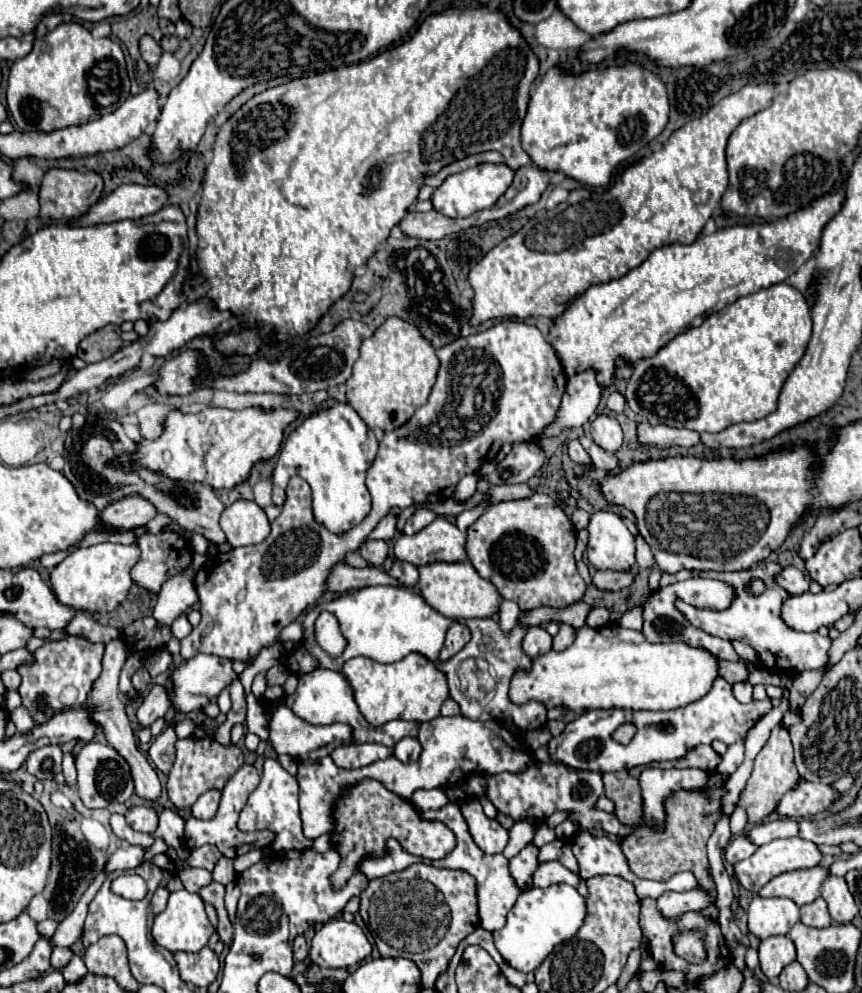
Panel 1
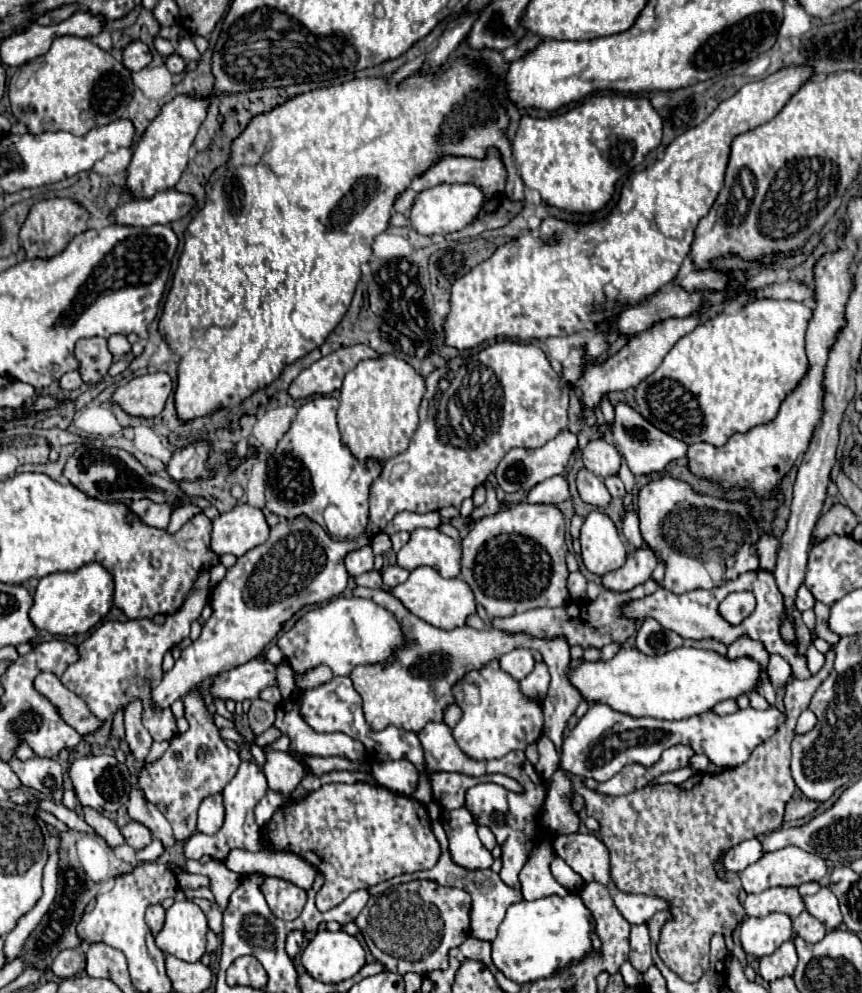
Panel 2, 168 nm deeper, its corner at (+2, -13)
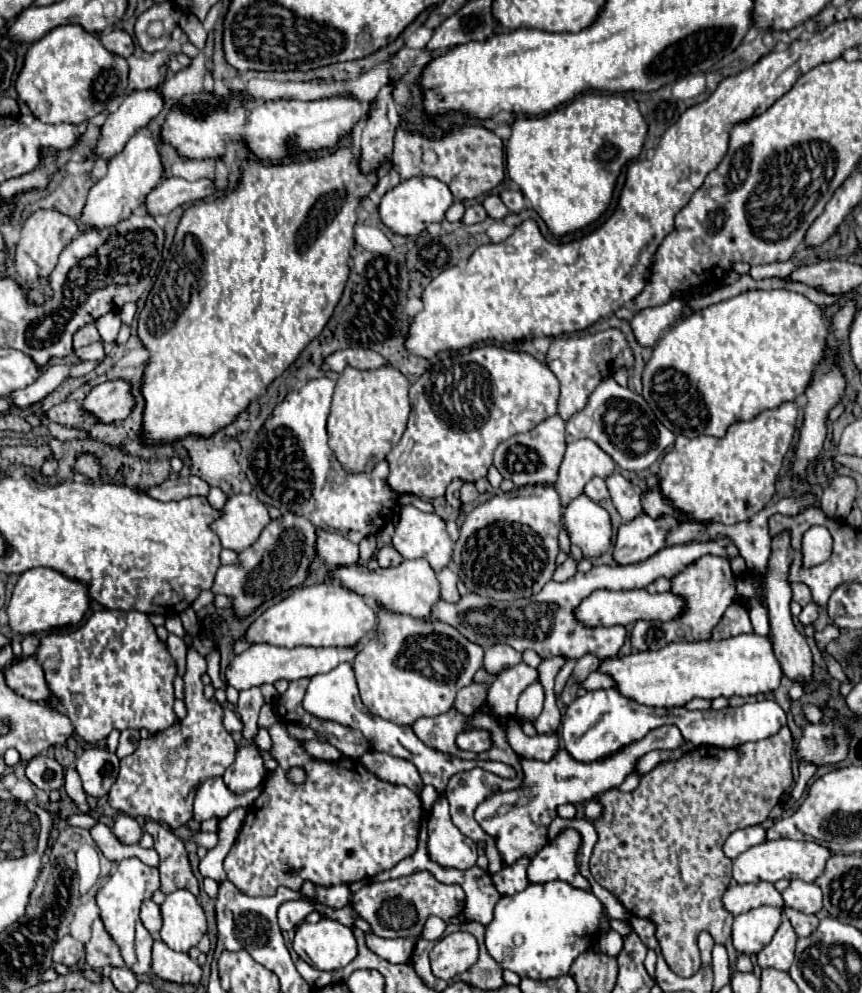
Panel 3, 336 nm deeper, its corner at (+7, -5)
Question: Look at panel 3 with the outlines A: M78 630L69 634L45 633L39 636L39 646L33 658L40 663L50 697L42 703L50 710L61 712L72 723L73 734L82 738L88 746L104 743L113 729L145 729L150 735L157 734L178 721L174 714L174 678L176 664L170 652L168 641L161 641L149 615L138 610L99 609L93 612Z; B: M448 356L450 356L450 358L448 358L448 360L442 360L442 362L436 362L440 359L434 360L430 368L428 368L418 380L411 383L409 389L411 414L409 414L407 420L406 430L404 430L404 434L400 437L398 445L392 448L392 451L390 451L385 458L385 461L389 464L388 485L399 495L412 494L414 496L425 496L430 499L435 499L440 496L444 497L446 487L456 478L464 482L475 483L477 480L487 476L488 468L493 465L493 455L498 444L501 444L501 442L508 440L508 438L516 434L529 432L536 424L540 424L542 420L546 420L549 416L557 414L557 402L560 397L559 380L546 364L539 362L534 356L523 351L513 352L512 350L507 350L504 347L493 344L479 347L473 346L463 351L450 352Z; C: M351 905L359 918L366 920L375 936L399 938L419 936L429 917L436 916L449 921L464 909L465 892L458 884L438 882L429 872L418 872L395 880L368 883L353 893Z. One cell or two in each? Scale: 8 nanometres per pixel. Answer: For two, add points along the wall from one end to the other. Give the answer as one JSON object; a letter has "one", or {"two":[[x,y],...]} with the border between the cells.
{"A":"one","B":"one","C":"one"}

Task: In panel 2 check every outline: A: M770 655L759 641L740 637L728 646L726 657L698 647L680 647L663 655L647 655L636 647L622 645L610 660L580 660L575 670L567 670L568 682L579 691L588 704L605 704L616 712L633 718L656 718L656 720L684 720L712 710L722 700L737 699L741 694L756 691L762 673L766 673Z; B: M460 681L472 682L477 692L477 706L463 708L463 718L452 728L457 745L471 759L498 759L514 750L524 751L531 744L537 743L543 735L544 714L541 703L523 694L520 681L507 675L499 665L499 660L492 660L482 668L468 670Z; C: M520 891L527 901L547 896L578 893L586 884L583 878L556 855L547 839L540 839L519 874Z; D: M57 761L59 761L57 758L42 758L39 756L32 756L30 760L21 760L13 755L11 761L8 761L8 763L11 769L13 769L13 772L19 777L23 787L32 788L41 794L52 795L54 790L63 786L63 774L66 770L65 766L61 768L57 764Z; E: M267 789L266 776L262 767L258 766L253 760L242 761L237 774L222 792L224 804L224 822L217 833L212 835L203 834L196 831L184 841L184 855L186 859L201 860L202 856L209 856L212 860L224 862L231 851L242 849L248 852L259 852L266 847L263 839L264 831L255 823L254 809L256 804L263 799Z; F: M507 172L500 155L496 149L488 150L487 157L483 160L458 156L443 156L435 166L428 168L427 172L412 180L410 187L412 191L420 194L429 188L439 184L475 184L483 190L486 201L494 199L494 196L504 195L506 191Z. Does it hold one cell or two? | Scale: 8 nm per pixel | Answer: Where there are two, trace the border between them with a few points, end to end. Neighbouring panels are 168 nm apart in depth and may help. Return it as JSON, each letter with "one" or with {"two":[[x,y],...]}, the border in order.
{"A":{"two":[[725,657],[734,659],[749,656],[760,667],[762,672]]},"B":"one","C":{"two":[[555,854],[549,865],[550,873],[570,892]]},"D":"one","E":"one","F":"one"}

